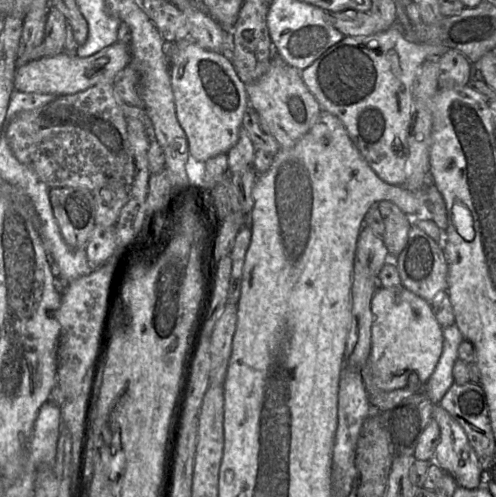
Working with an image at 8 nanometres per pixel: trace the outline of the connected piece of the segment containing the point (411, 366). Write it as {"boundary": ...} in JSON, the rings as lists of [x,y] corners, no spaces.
{"boundary":[[[378,286],[371,300],[371,310],[373,322],[369,365],[377,386],[385,391],[406,388],[412,374],[417,375],[421,385],[426,385],[442,355],[444,341],[443,328],[437,322],[430,302],[403,286],[397,288]]]}

